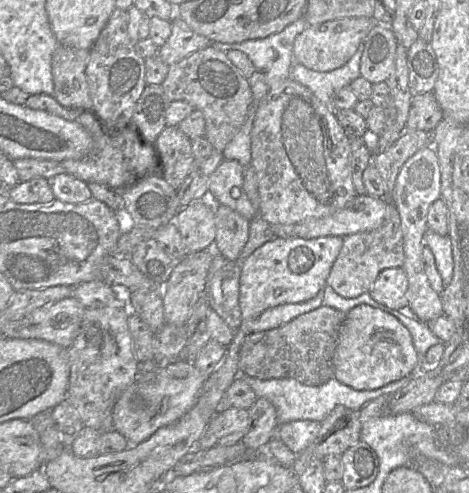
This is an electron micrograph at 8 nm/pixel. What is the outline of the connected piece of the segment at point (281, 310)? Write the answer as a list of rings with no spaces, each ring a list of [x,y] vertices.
[[[322,288],[314,298],[308,301],[287,303],[269,308],[252,320],[242,320],[238,330],[241,330],[247,336],[251,333],[278,328],[302,314],[321,307],[323,294]]]

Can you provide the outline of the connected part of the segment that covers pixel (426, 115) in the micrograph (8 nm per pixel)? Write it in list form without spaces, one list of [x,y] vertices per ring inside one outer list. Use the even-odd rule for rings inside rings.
[[[433,92],[413,94],[406,122],[406,131],[434,131],[442,118],[442,110]]]

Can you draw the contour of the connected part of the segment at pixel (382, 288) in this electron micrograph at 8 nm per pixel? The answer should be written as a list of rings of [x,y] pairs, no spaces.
[[[393,267],[380,272],[369,294],[376,302],[407,315],[407,288],[408,280],[402,267]]]

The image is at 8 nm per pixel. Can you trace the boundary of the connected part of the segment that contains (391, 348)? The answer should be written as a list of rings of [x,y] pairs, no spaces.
[[[366,304],[346,313],[333,358],[335,379],[355,390],[374,390],[410,375],[417,363],[412,337],[396,317]]]

